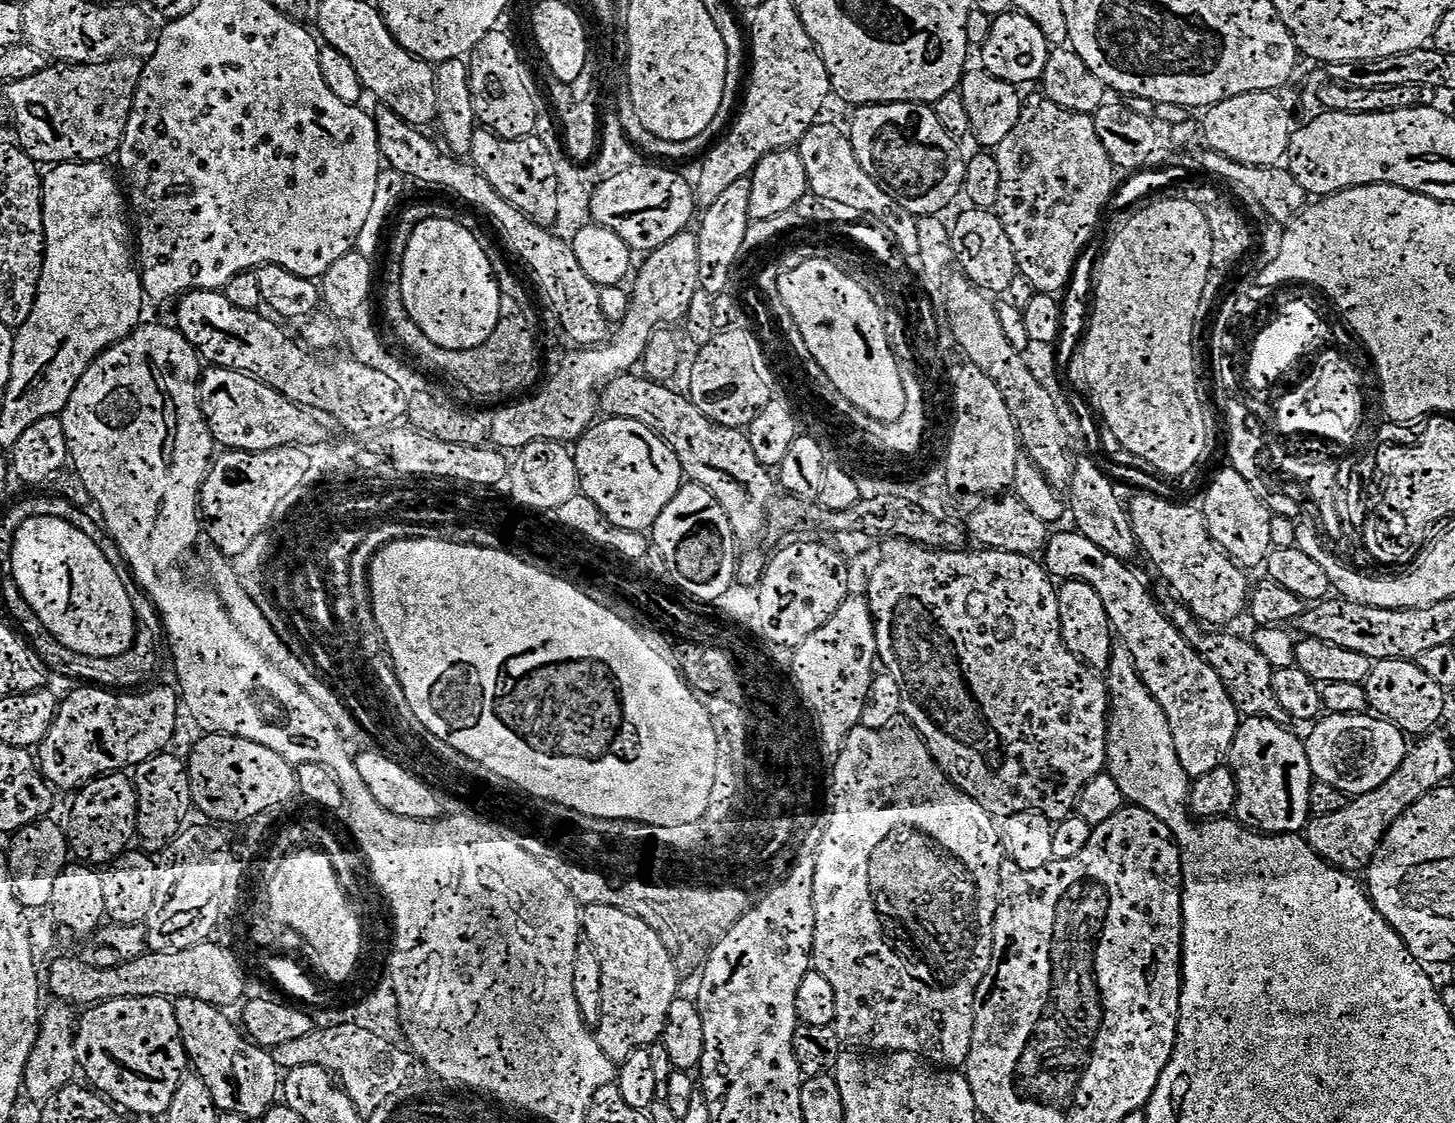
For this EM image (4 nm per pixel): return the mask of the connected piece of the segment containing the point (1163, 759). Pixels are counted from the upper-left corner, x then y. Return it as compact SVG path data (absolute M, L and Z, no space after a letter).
M1122 642L1112 645L1112 660L1106 671L1110 689L1110 723L1108 726L1108 759L1106 772L1118 782L1118 790L1124 792L1129 805L1144 809L1162 821L1177 836L1184 826L1195 826L1197 821L1190 815L1190 777L1184 773L1182 762L1176 753L1172 731L1159 699L1148 692L1136 672L1132 652Z

